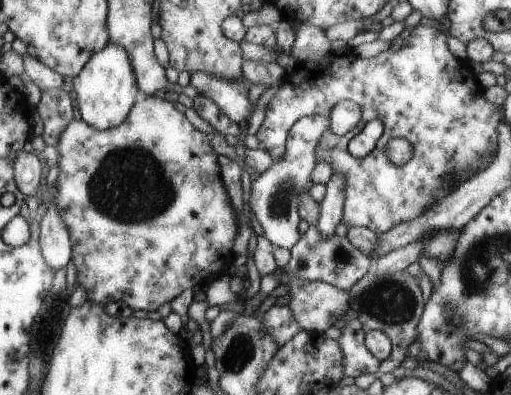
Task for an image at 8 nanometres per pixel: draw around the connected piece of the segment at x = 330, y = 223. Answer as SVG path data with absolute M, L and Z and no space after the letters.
M333 172L325 183L326 194L320 202L320 215L315 225L326 238L333 236L336 226L341 222L341 215L345 204L345 175L342 172Z

